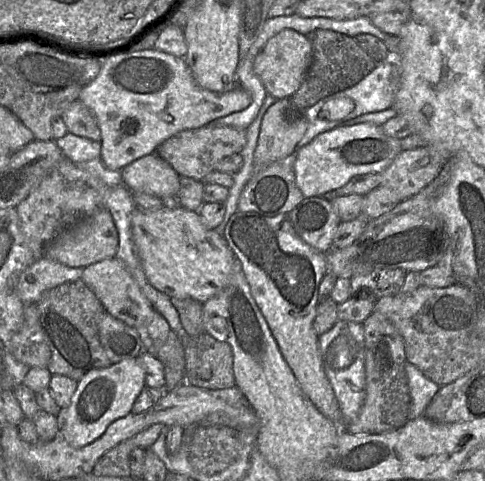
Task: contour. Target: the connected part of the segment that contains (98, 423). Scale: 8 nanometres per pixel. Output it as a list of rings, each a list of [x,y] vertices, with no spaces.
[[[136,358],[89,370],[79,380],[70,405],[58,414],[60,432],[72,447],[80,448],[92,443],[112,422],[131,413],[133,403],[144,387],[145,370]]]

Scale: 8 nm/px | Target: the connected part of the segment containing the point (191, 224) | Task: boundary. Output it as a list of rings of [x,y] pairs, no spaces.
[[[162,207],[151,212],[135,210],[131,220],[131,231],[134,247],[147,280],[154,288],[169,297],[191,298],[204,304],[223,289],[234,270],[237,260],[235,254],[222,235],[204,225],[198,211],[186,210],[183,207]]]

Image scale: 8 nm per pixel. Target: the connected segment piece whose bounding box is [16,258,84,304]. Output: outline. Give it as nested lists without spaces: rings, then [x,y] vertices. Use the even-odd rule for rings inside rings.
[[[41,258],[20,274],[16,286],[17,296],[24,304],[35,303],[48,290],[79,280],[83,269],[69,267],[50,258]]]

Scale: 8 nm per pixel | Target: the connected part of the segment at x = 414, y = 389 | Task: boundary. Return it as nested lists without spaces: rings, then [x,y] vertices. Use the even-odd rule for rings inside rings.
[[[407,361],[405,370],[408,377],[411,405],[410,420],[421,417],[428,404],[437,394],[439,386],[427,378],[416,366]]]

